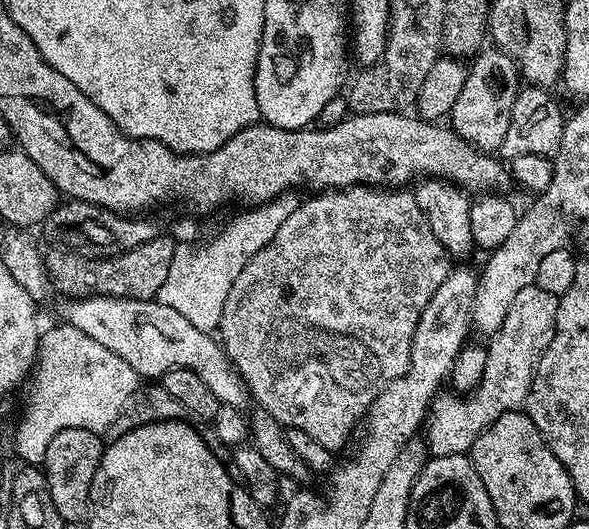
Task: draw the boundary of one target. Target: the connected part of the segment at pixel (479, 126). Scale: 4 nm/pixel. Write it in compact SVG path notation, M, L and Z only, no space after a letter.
M487 46L470 63L465 86L453 102L449 117L450 127L465 142L469 142L480 152L495 154L505 142L509 130L509 118L513 118L513 102L521 87L521 69L512 56L496 46Z

